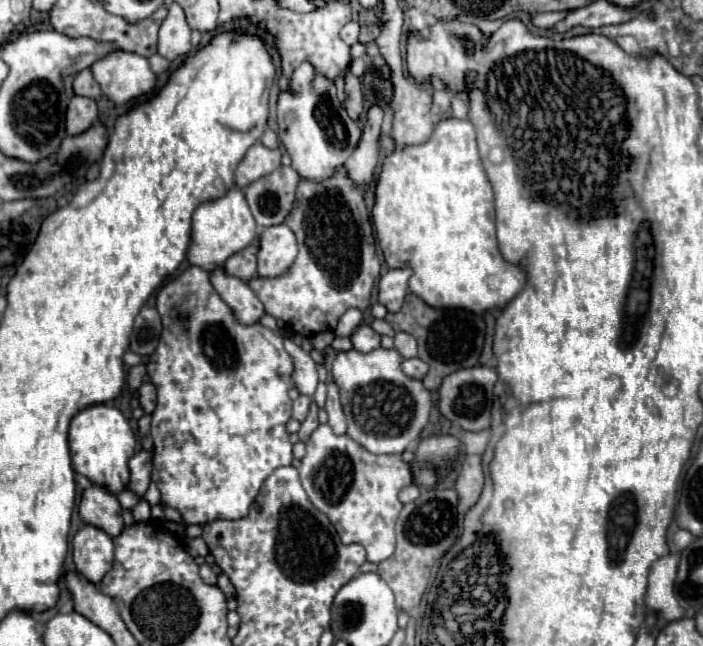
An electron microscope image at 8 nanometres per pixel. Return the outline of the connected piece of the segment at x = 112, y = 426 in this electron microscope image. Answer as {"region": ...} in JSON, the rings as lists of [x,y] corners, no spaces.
{"region":[[[96,404],[78,412],[70,422],[70,456],[78,474],[86,476],[92,484],[106,488],[110,494],[122,492],[130,482],[128,460],[134,454],[134,434],[120,410],[108,404]]]}

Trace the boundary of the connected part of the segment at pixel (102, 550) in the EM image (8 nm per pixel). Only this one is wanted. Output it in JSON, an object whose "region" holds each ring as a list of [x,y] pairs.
{"region":[[[86,524],[76,532],[72,540],[72,554],[76,570],[98,586],[104,574],[112,568],[114,544],[104,530]]]}

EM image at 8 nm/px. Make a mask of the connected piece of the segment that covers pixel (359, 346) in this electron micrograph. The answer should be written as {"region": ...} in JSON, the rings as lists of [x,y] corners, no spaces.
{"region":[[[366,324],[358,326],[350,338],[352,338],[354,350],[358,350],[358,352],[370,352],[370,350],[374,350],[374,348],[380,348],[380,334],[374,332],[374,330],[372,330],[370,326],[366,326]]]}

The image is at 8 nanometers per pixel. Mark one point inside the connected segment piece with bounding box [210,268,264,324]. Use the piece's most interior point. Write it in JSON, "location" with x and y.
{"location":[236,293]}

